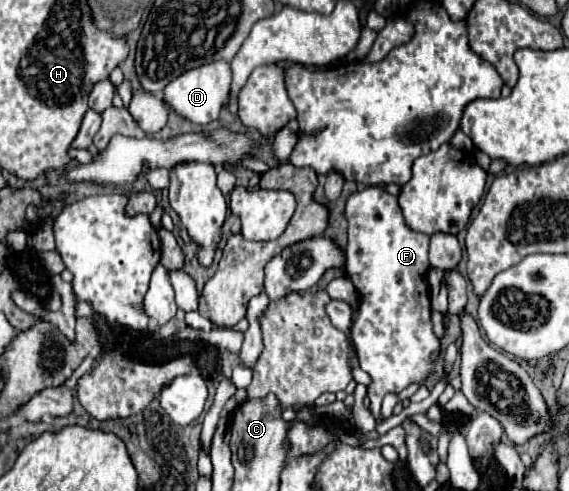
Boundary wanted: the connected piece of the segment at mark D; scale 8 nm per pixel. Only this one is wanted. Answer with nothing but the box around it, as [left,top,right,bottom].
[162,59,230,125]

